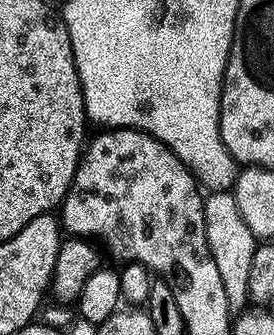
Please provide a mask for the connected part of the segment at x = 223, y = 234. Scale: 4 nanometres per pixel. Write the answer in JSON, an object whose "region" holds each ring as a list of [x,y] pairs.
{"region":[[[233,191],[210,192],[203,199],[202,209],[204,210],[204,234],[208,234],[208,250],[212,250],[216,270],[220,270],[220,279],[224,281],[224,294],[228,294],[228,306],[231,313],[241,313],[248,304],[248,273],[256,243],[254,235],[252,230],[248,230],[244,218],[240,216]]]}

